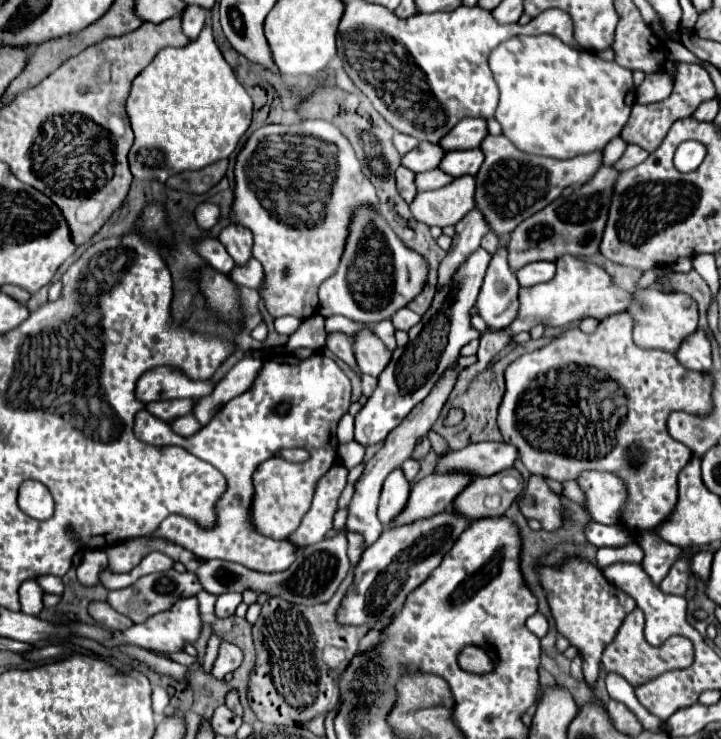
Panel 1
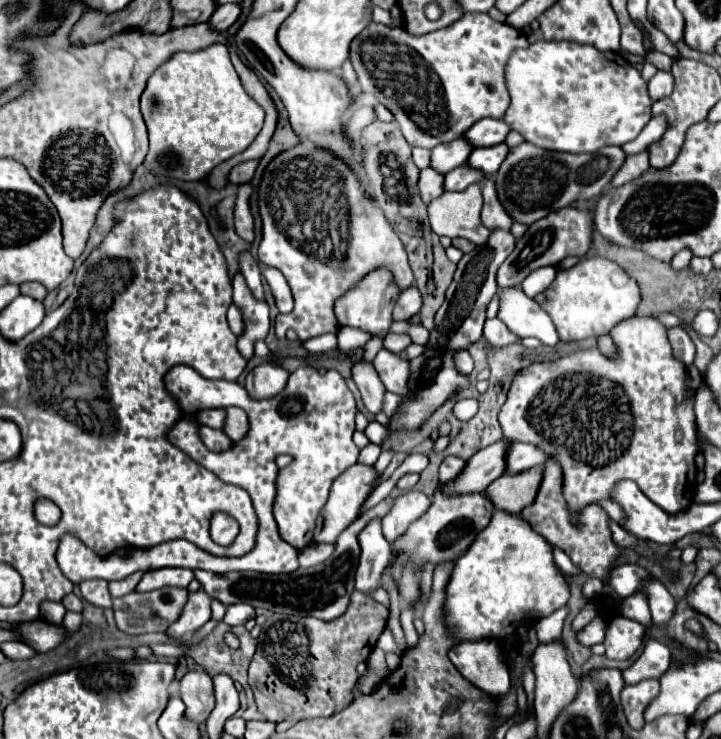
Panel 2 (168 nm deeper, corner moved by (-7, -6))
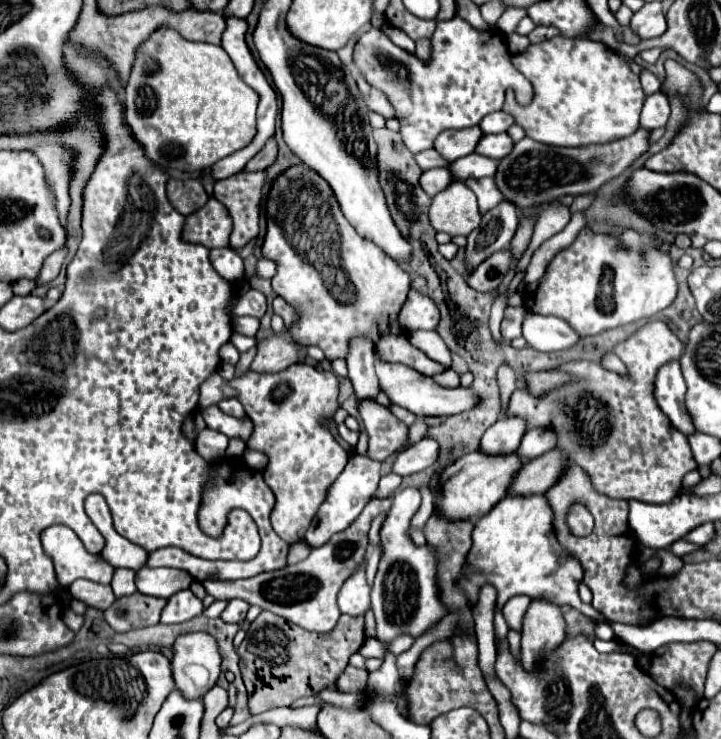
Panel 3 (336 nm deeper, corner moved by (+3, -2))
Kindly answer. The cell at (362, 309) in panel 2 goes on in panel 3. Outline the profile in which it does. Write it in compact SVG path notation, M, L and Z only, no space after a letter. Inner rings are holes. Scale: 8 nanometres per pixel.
M353 338L353 342L349 342L347 368L355 396L375 398L379 392L379 382L373 368L373 342L369 342L369 338Z

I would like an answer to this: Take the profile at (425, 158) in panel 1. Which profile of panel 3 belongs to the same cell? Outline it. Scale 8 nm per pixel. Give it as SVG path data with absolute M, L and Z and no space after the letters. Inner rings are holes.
M477 126L463 128L463 130L445 130L435 138L433 148L447 160L453 162L457 158L463 158L471 154L481 138L481 130Z

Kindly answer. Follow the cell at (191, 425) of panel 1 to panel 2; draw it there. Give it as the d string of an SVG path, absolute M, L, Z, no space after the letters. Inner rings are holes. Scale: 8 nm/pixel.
M201 426L199 430L205 446L211 450L211 452L223 452L223 450L229 450L231 448L231 440L225 436L223 430L211 430L207 426Z

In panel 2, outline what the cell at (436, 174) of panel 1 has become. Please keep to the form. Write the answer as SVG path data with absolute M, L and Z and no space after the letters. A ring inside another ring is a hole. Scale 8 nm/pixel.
M463 164L445 174L445 190L465 190L469 184L479 184L485 178L487 178L485 172Z

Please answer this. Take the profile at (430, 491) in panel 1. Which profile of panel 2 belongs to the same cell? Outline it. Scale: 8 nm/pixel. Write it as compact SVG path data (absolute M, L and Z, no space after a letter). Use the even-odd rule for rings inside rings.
M499 440L483 450L479 450L465 466L463 474L457 480L443 488L445 494L463 494L463 492L485 492L487 486L507 472L507 450L509 440Z

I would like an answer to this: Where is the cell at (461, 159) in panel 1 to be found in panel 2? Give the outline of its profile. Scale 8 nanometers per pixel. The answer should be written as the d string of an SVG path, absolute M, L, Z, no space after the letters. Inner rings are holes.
M503 142L499 146L489 146L489 148L475 148L473 154L469 156L469 166L483 170L487 176L493 176L503 160L509 154L509 146Z

